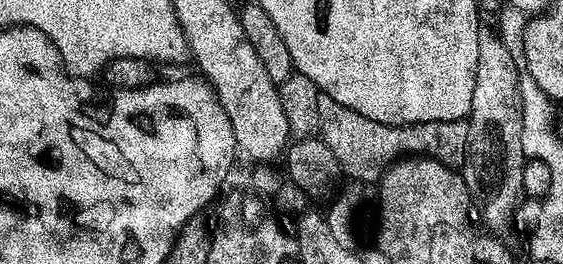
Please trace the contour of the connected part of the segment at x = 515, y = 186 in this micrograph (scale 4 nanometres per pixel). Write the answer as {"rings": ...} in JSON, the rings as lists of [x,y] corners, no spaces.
{"rings":[[[481,26],[478,30],[478,74],[474,78],[474,98],[472,99],[472,110],[468,113],[466,119],[468,122],[468,155],[464,157],[462,165],[462,175],[464,185],[468,187],[468,192],[472,196],[472,202],[478,216],[484,219],[483,227],[487,229],[491,235],[497,238],[507,237],[507,232],[513,231],[512,219],[516,213],[516,207],[520,201],[525,199],[524,187],[522,186],[522,170],[524,169],[524,161],[526,159],[522,150],[522,98],[520,97],[520,78],[522,68],[518,61],[512,57],[510,50],[506,50],[506,42],[502,42],[499,31],[495,27]]]}

